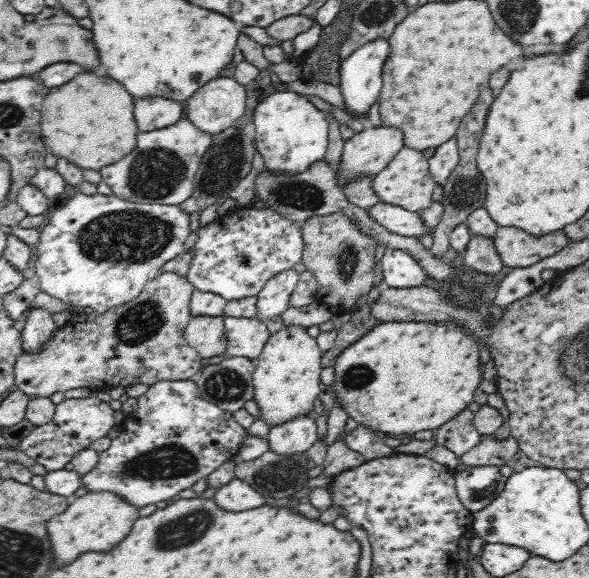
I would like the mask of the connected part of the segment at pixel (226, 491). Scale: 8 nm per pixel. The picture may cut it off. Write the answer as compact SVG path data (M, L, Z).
M238 477L221 486L212 500L221 510L227 512L244 512L264 503L262 496Z

